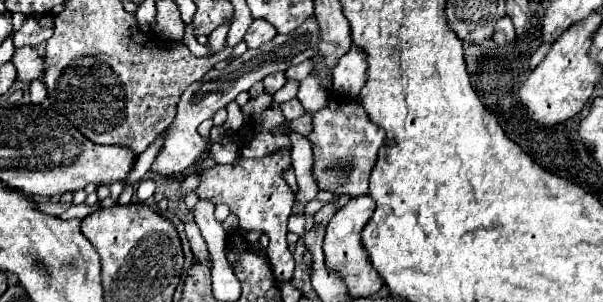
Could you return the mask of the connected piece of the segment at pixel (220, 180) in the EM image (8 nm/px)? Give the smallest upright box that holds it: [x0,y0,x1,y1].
[197,150,295,282]

